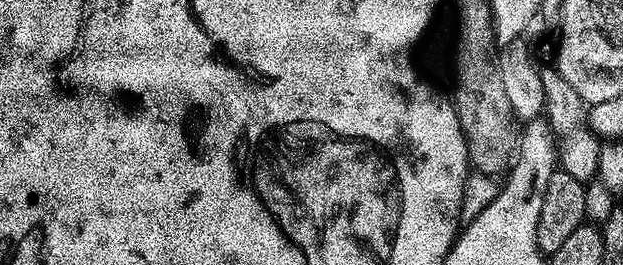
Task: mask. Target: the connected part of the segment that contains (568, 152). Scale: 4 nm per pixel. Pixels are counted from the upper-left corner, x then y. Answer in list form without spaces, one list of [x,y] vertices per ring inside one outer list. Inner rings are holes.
[[[557,68],[542,69],[542,86],[546,100],[544,119],[550,124],[550,132],[554,135],[561,172],[572,175],[577,181],[583,183],[595,180],[598,177],[602,141],[590,125],[590,114],[586,102],[580,99],[580,95],[576,95],[574,88],[568,84],[568,79],[558,74]]]

